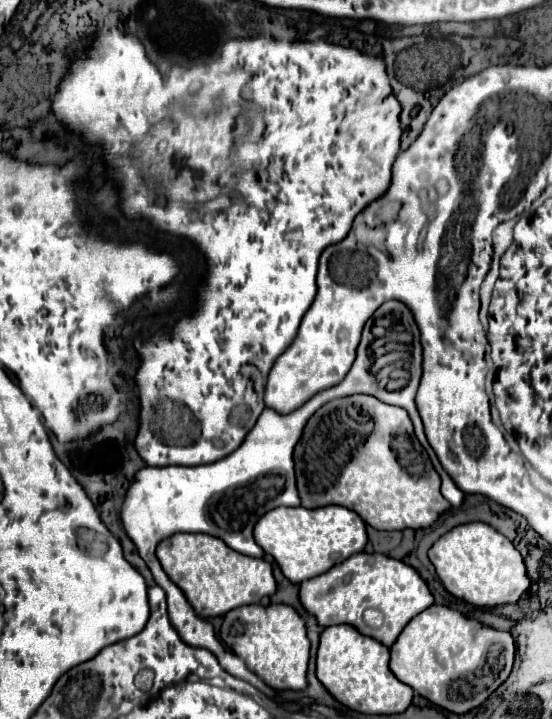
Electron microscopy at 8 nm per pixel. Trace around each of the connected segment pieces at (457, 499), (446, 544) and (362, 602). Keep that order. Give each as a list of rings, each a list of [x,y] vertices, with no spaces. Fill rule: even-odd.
[[[438,472],[440,474],[440,478],[442,478],[442,494],[444,494],[444,498],[452,504],[452,506],[460,506],[462,504],[462,500],[464,500],[464,492],[454,484],[454,480],[446,474],[446,472]]]
[[[484,522],[456,526],[430,548],[430,560],[436,566],[444,588],[472,606],[494,608],[514,604],[530,588],[530,578],[520,552],[504,534]]]
[[[354,554],[342,564],[330,568],[328,572],[310,578],[308,582],[300,584],[300,602],[302,606],[316,616],[320,626],[334,626],[334,624],[350,624],[358,632],[376,638],[380,644],[388,648],[396,642],[398,634],[404,626],[422,610],[432,606],[434,598],[420,578],[420,574],[404,564],[402,560],[394,560],[384,554]],[[366,608],[378,608],[384,614],[384,624],[380,628],[370,628],[362,620],[362,612]]]

